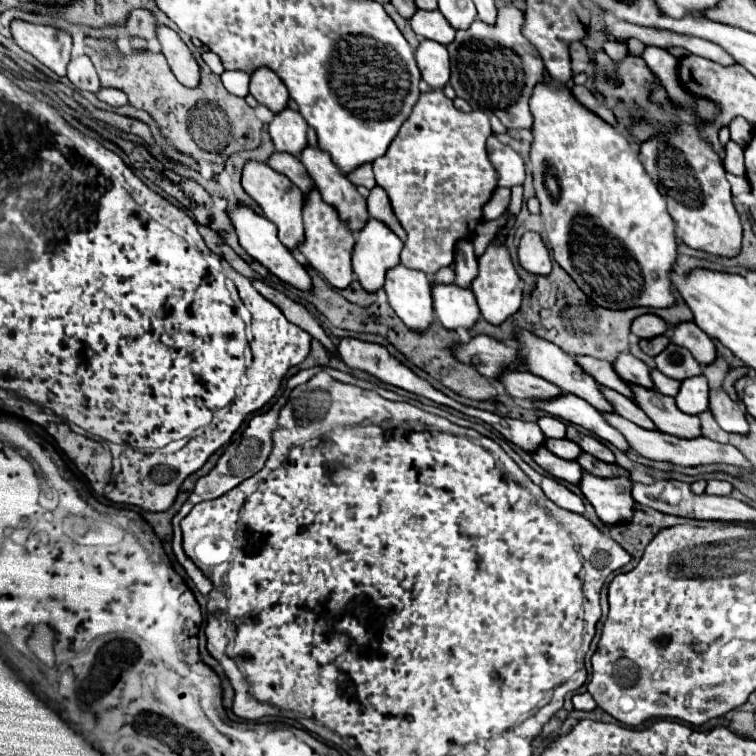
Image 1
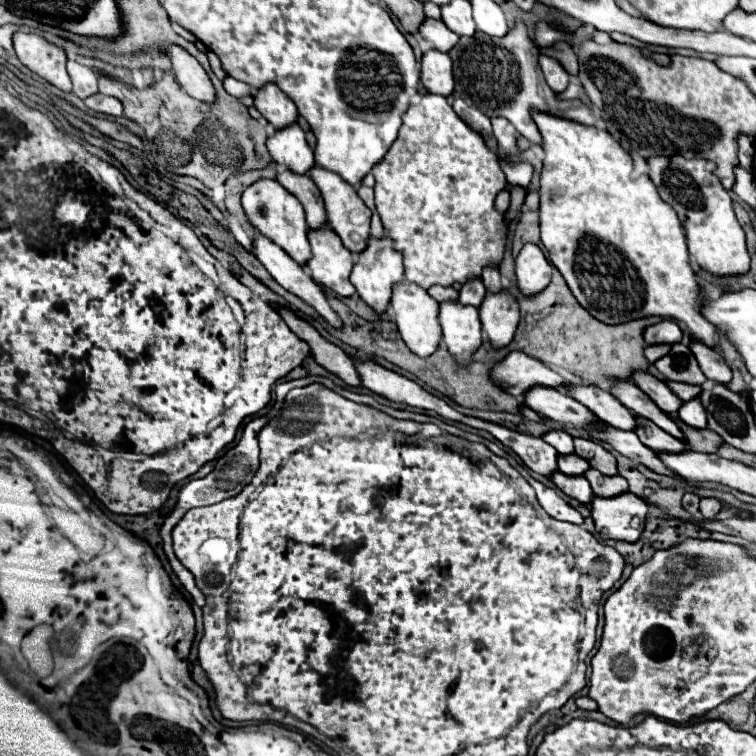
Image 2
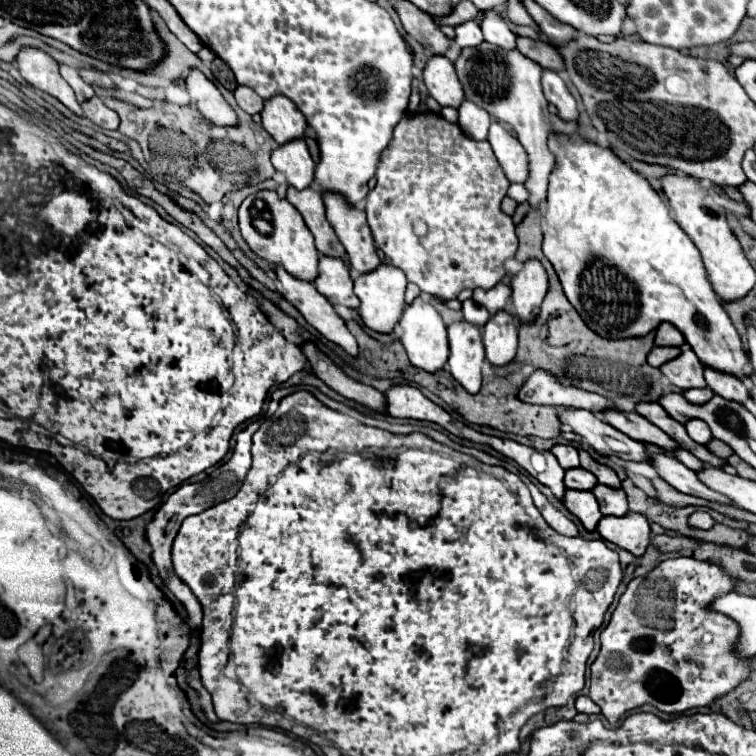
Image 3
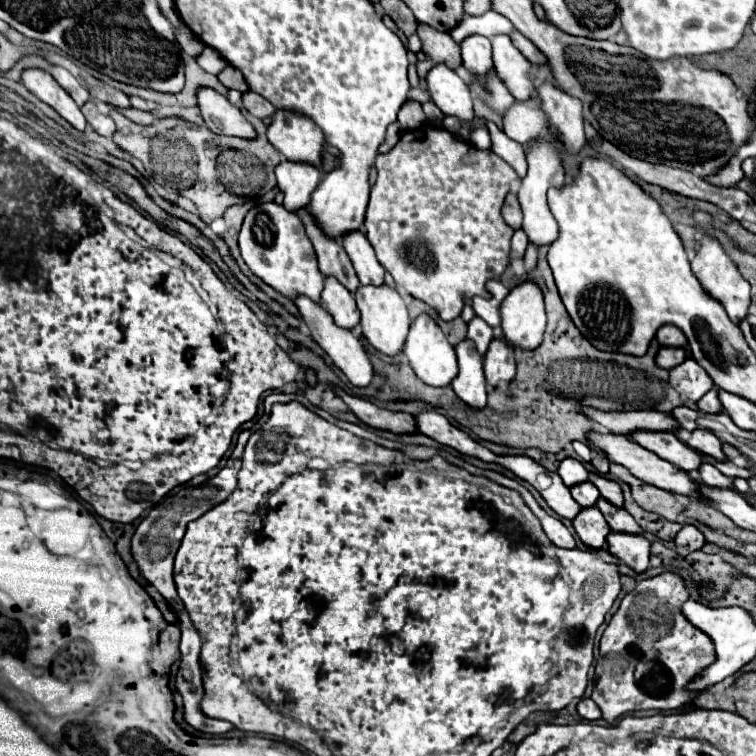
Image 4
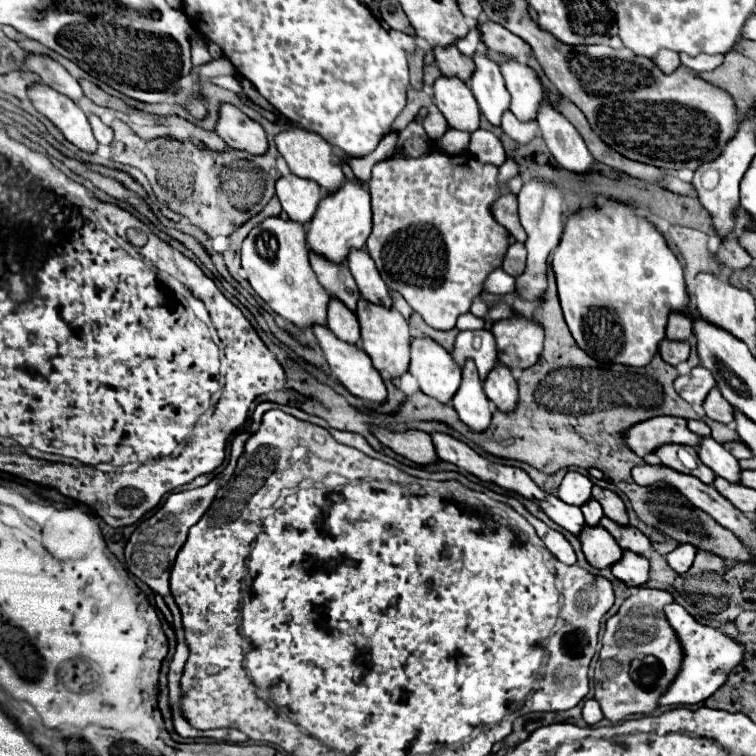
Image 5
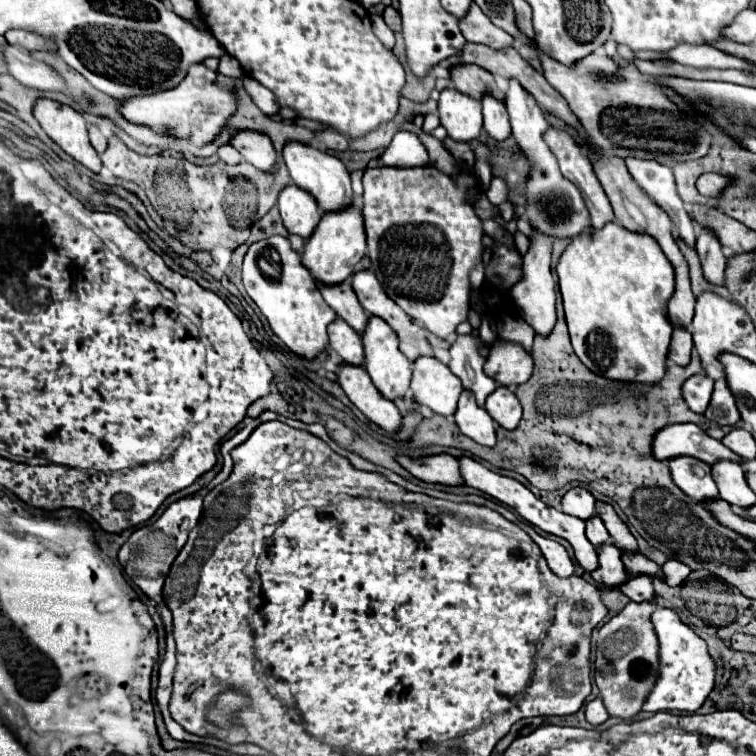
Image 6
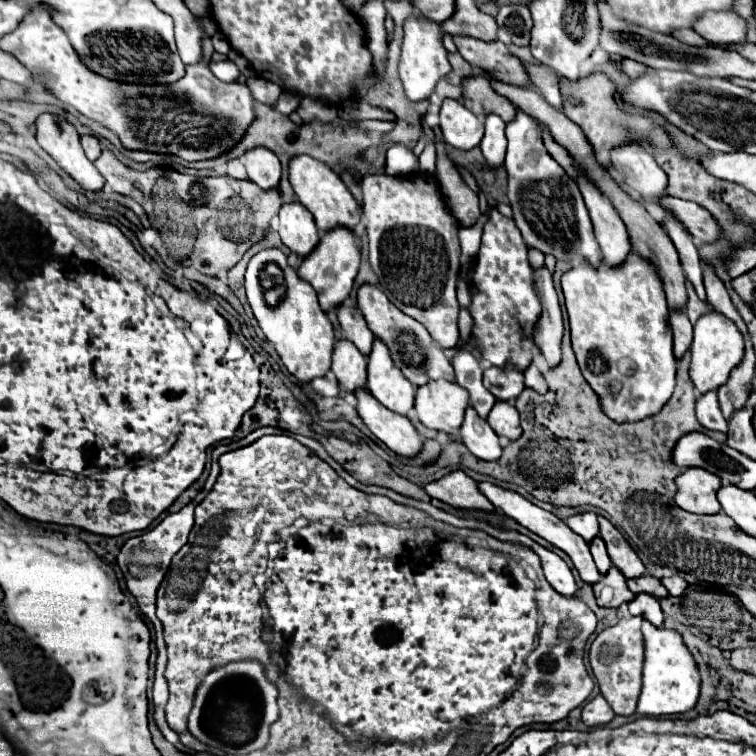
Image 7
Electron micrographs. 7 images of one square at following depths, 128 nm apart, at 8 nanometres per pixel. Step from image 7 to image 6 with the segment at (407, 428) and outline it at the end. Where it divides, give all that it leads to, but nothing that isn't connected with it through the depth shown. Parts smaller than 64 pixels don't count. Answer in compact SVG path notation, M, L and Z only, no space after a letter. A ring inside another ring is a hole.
M338 366L338 384L350 398L350 402L376 426L380 426L386 434L396 434L402 428L402 414L396 404L384 400L370 376L362 366Z

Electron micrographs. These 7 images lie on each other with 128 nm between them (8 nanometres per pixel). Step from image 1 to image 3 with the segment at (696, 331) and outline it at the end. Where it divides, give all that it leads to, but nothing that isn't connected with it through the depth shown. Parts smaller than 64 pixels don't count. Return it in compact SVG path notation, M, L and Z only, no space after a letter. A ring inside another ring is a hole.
M706 368L704 378L708 382L708 388L726 400L736 400L738 404L746 404L746 400L750 398L750 392L746 390L746 386L730 374L722 374L712 368Z

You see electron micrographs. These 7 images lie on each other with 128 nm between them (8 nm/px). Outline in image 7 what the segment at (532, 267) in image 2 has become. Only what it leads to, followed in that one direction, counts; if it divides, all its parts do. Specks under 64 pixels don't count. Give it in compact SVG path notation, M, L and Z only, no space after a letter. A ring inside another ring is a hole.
M500 368L484 370L484 386L494 394L500 402L512 402L524 390L524 374L518 370L502 372Z

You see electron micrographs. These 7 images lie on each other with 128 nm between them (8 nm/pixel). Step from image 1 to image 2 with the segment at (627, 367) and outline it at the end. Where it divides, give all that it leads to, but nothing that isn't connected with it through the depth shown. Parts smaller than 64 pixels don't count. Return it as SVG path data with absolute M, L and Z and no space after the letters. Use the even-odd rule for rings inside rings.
M636 372L634 382L636 382L638 388L642 388L666 414L678 416L678 410L680 410L682 400L680 400L662 380L654 378L654 376L648 374L648 372Z

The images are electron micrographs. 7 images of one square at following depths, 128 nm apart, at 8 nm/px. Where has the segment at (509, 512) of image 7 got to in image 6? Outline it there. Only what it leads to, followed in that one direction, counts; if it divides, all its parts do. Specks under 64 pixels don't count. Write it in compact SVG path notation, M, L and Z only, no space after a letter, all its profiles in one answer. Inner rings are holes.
M468 456L460 458L460 468L462 468L464 482L466 482L468 486L472 486L472 488L484 492L486 496L490 496L490 498L494 498L494 500L498 500L498 502L510 506L510 508L516 510L524 520L528 520L530 524L538 526L540 530L544 530L544 532L548 532L548 534L554 534L554 536L558 536L558 538L568 540L570 546L574 548L574 556L576 556L578 564L580 564L586 572L596 570L596 564L598 564L596 548L592 548L592 544L588 542L588 538L586 538L586 534L584 534L584 522L582 522L582 520L578 520L578 518L574 518L574 516L566 516L564 512L558 512L558 510L546 506L542 500L538 500L538 498L536 498L526 486L522 486L518 480L508 478L508 476L502 476L502 474L496 474L496 472L484 468L480 462L476 462L476 460L468 458Z

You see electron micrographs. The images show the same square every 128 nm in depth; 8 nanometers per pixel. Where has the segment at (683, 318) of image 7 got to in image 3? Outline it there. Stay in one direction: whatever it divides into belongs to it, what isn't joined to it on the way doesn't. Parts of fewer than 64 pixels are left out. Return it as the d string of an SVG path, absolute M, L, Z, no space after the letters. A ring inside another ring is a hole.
M654 346L652 352L648 354L648 364L660 368L668 360L674 360L676 356L680 356L680 352L682 352L680 348L658 348L658 346Z

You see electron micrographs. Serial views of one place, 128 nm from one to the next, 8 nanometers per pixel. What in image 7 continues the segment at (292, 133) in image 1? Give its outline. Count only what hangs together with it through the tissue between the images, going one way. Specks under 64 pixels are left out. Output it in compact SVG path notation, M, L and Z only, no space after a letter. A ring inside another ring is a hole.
M300 202L284 204L280 208L278 234L290 252L302 258L306 258L316 248L316 242L320 242L320 232L312 220L312 214L304 210Z

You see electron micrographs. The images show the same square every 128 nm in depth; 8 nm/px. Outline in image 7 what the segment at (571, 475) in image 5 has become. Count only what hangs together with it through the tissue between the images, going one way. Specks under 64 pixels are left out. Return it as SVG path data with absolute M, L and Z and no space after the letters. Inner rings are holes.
M586 512L580 516L572 516L566 520L566 524L572 528L572 532L576 532L578 536L584 538L586 544L590 544L596 536L600 536L600 528L598 528L598 518L594 512Z

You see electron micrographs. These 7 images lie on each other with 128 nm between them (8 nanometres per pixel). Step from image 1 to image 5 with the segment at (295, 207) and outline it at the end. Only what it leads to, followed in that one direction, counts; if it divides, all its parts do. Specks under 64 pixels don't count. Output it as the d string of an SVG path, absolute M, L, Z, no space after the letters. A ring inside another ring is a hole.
M266 218L258 228L248 234L242 244L242 270L254 292L272 308L272 312L280 314L302 330L316 324L326 324L326 308L330 300L328 292L320 288L316 274L312 272L306 250L308 248L304 226L282 218ZM264 248L272 248L274 258L266 258Z

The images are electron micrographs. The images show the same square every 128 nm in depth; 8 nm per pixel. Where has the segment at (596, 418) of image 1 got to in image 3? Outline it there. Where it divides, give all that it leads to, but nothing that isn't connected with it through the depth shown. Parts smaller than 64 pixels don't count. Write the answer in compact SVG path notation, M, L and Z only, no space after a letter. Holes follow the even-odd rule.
M660 454L652 458L652 466L656 468L656 472L676 490L684 492L684 494L692 494L710 502L720 502L720 504L732 504L732 500L728 500L724 494L718 494L714 490L710 490L706 484L700 482L700 478L696 476L694 470L686 468L680 460L676 460L674 456L668 454Z

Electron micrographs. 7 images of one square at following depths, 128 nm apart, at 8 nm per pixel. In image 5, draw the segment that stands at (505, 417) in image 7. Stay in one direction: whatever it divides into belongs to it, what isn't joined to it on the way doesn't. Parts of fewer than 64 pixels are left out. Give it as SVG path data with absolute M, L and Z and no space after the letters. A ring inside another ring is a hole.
M498 364L492 370L492 376L486 378L484 392L486 392L488 400L494 402L494 406L500 412L510 414L518 406L518 386L516 386L516 380L514 380L514 376L512 376L512 372L508 368L502 368L502 364Z

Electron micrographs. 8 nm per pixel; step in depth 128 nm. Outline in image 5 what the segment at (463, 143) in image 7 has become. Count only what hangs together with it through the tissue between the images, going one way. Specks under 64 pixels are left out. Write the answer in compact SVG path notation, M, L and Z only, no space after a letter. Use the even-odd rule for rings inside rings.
M438 78L434 84L434 104L454 130L474 132L480 128L480 108L472 90L458 78Z

